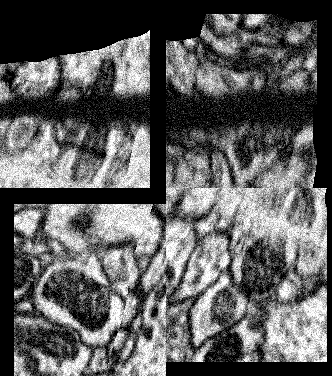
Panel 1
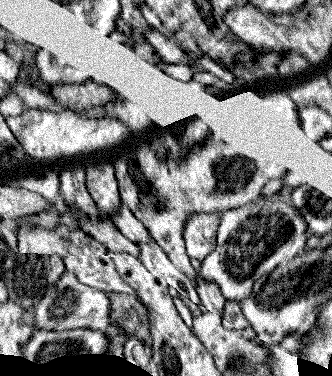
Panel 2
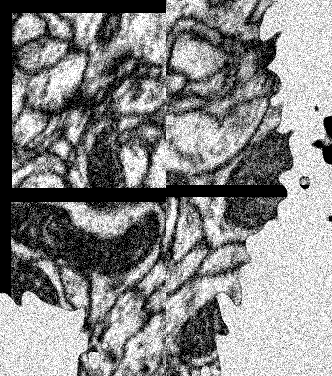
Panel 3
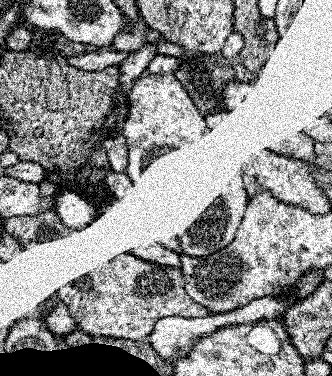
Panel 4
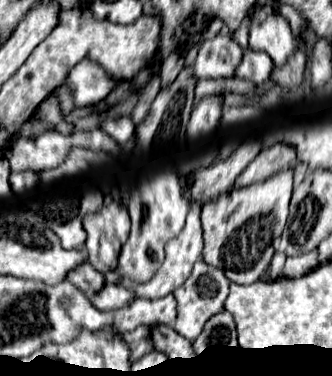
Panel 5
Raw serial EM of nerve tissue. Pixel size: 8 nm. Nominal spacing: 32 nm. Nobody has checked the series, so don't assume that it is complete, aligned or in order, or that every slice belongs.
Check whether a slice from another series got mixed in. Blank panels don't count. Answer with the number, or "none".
4

